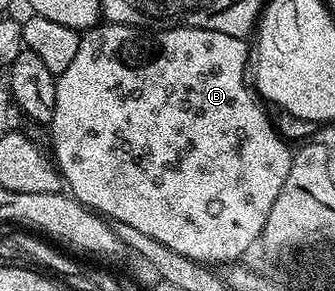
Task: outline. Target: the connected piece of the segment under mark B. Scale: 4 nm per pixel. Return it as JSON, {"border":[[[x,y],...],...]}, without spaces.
{"border":[[[109,22],[99,23],[97,26],[89,29],[82,36],[80,42],[80,50],[76,50],[76,59],[68,65],[68,70],[64,70],[57,76],[58,85],[56,86],[56,110],[52,122],[48,125],[50,132],[50,140],[54,143],[54,156],[52,155],[53,163],[56,165],[57,171],[60,173],[65,187],[68,189],[69,195],[75,200],[85,204],[87,208],[101,214],[103,217],[109,218],[111,221],[119,220],[120,222],[128,223],[133,228],[140,230],[143,234],[148,234],[149,238],[156,238],[158,242],[162,242],[164,246],[170,247],[178,254],[187,256],[188,259],[199,261],[206,266],[216,266],[214,264],[229,265],[231,262],[239,261],[248,246],[255,242],[257,236],[261,233],[261,228],[266,224],[268,214],[272,210],[272,202],[276,202],[276,194],[280,194],[280,186],[284,186],[284,178],[288,178],[288,170],[290,169],[290,158],[292,148],[287,141],[279,136],[274,128],[274,121],[261,108],[259,97],[252,91],[251,85],[248,83],[248,64],[246,68],[246,59],[251,59],[252,52],[246,49],[247,41],[240,36],[232,34],[220,34],[220,30],[204,30],[203,28],[176,28],[173,26],[163,27],[161,30],[147,30],[132,24],[112,24]]]}

